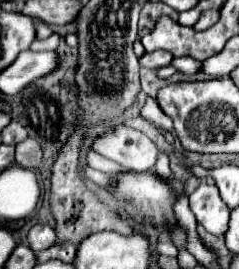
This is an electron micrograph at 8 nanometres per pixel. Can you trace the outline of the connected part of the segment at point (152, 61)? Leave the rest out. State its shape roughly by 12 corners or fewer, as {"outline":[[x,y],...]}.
{"outline":[[153,51],[139,59],[141,67],[169,65],[171,53]]}

